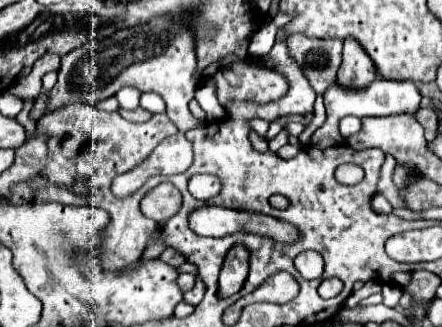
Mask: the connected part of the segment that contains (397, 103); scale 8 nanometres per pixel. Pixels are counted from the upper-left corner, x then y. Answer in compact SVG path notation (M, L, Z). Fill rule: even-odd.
M379 78L375 82L371 82L367 88L343 88L341 84L333 82L327 88L327 92L323 94L323 98L325 98L325 108L327 108L327 120L311 138L311 146L315 146L315 148L327 148L327 146L341 144L337 124L343 116L365 118L365 116L391 116L391 114L415 112L415 110L419 110L419 102L421 102L421 94L413 82L379 80Z

